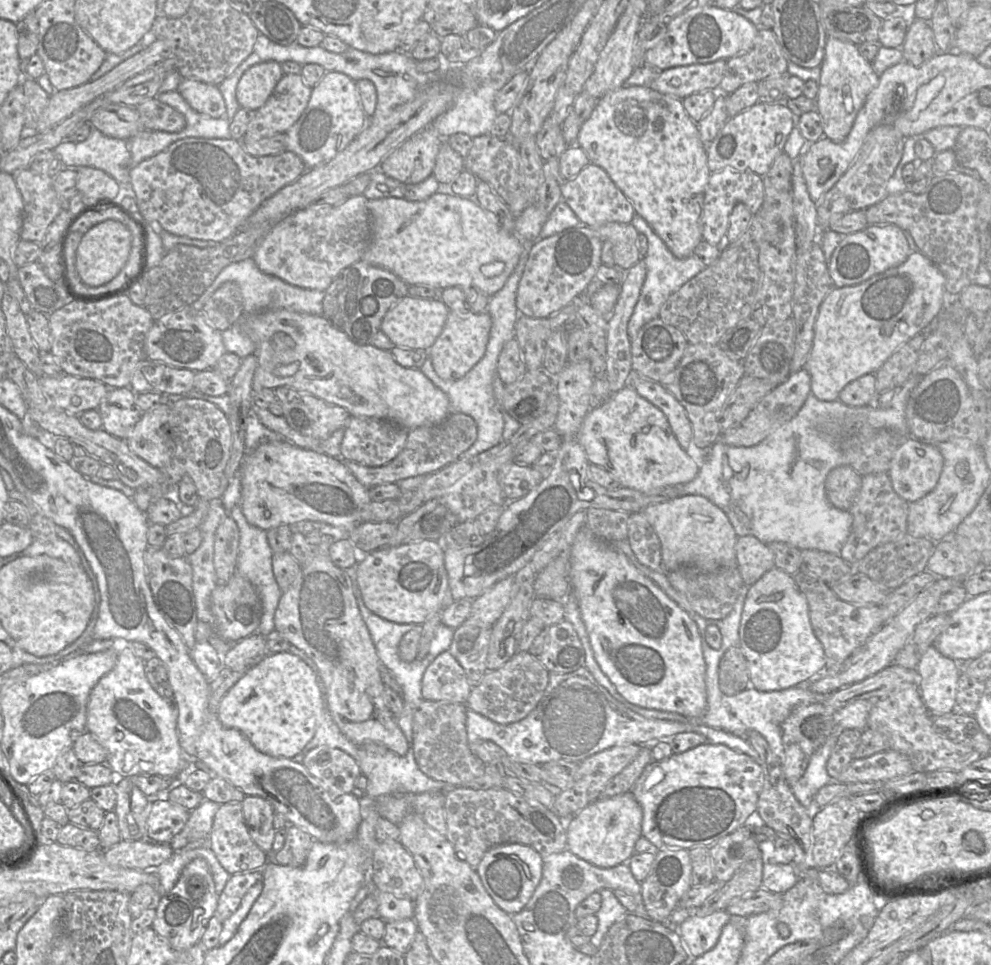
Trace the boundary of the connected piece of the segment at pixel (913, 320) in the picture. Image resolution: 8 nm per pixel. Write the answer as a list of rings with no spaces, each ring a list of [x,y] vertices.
[[[920,251],[911,252],[905,262],[851,286],[835,287],[821,303],[814,324],[814,339],[803,367],[811,378],[811,393],[822,401],[838,400],[842,389],[855,379],[875,372],[902,344],[920,334],[948,302],[945,277]]]

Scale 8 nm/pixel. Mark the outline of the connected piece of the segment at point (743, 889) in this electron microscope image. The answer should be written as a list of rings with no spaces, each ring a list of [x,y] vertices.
[[[758,848],[758,854],[745,861],[731,879],[724,882],[722,887],[694,912],[699,916],[707,916],[713,912],[725,910],[734,900],[756,891],[761,887],[763,865]]]

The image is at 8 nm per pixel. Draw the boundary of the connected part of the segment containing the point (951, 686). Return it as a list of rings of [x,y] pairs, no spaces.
[[[931,645],[920,658],[916,671],[920,695],[930,714],[953,713],[961,663],[943,656]]]

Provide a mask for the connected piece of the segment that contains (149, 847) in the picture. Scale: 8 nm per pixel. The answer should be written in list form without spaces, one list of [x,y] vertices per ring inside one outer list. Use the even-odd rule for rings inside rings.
[[[149,839],[122,840],[102,850],[111,865],[143,870],[158,867],[175,853],[169,843],[157,843]]]

